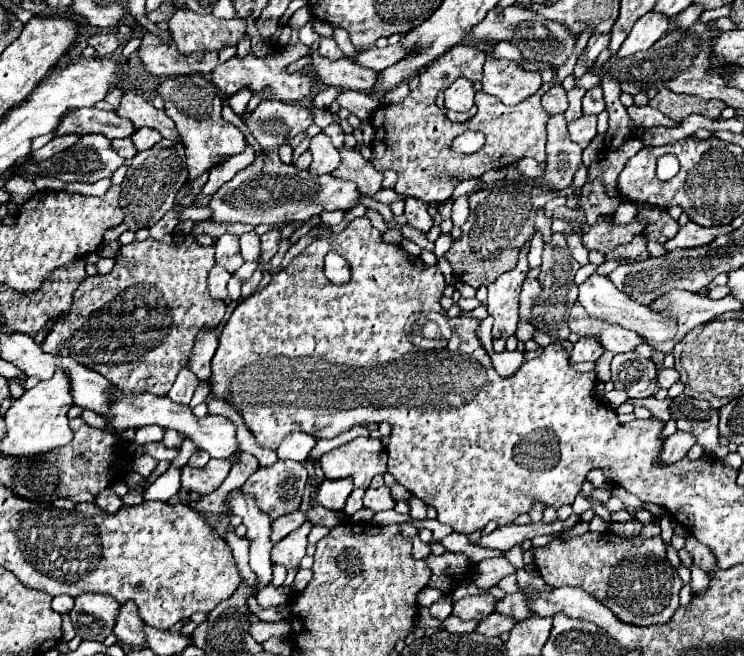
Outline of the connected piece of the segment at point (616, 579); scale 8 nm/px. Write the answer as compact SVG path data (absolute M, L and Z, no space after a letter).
M587 531L585 535L571 537L569 541L553 539L545 547L535 549L535 567L539 567L539 573L547 585L551 585L551 587L563 587L563 585L581 587L591 597L595 597L597 601L607 605L621 621L631 623L631 625L639 625L639 627L663 625L671 619L671 615L679 607L679 591L681 591L683 583L677 575L677 569L671 567L665 557L665 545L663 545L661 537L623 539L611 531L605 531L605 533Z

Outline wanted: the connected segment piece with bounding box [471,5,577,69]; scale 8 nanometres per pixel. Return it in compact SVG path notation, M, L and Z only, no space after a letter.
M511 5L505 9L501 9L501 7L491 9L487 13L487 17L471 29L471 35L477 39L483 39L483 41L489 41L489 43L491 41L499 43L499 41L507 39L513 45L517 45L527 59L535 59L535 61L553 65L555 69L567 63L567 59L571 57L571 53L575 51L575 45L577 45L577 37L569 29L565 29L565 25L553 23L553 21L541 17L539 13L535 13L527 7L519 7L519 5Z

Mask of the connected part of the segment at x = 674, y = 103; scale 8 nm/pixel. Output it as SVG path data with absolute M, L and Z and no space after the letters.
M661 89L653 99L649 99L649 105L659 109L663 115L671 117L673 121L683 121L693 113L699 113L709 119L719 119L721 111L727 107L723 101L717 99L705 101L693 95L677 95L669 89Z

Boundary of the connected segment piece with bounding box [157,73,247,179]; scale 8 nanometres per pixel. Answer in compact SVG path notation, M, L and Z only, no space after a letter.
M179 75L165 79L157 85L157 93L165 101L165 113L175 121L175 127L181 135L181 141L187 151L187 169L189 179L203 175L207 169L215 167L221 159L241 153L247 143L243 133L221 117L223 99L217 93L217 87L205 75Z

